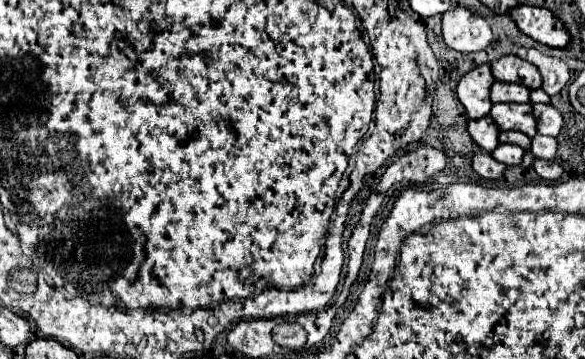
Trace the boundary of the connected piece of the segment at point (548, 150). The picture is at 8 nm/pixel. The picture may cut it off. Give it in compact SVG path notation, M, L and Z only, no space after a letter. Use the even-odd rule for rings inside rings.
M536 134L532 138L531 152L538 158L553 160L556 157L557 149L558 142L554 137Z

